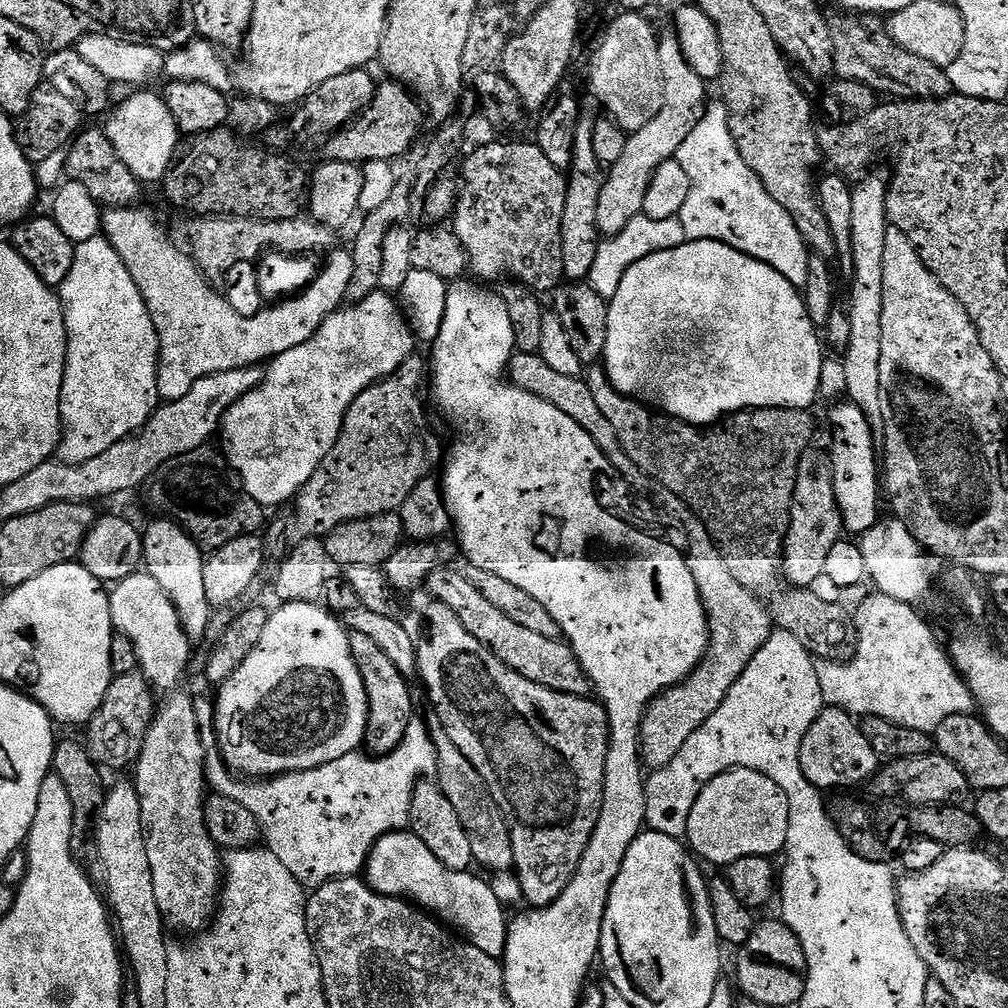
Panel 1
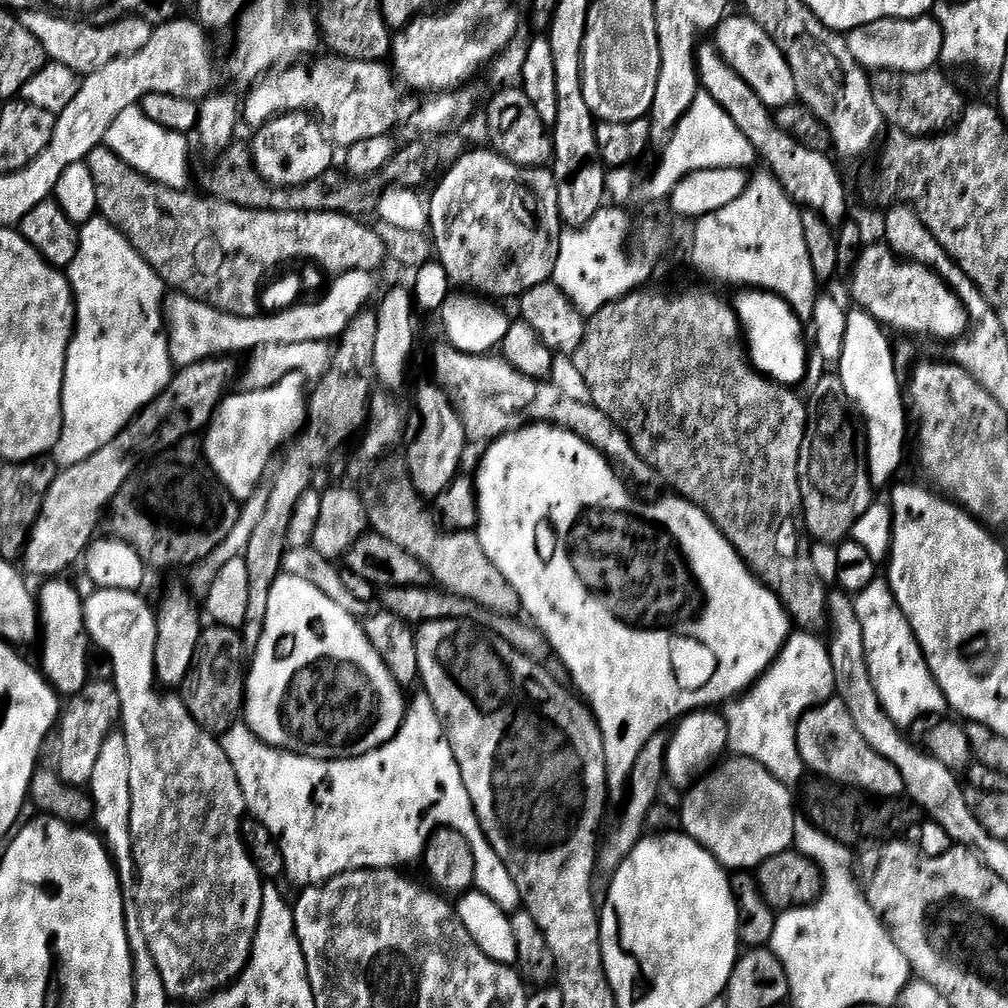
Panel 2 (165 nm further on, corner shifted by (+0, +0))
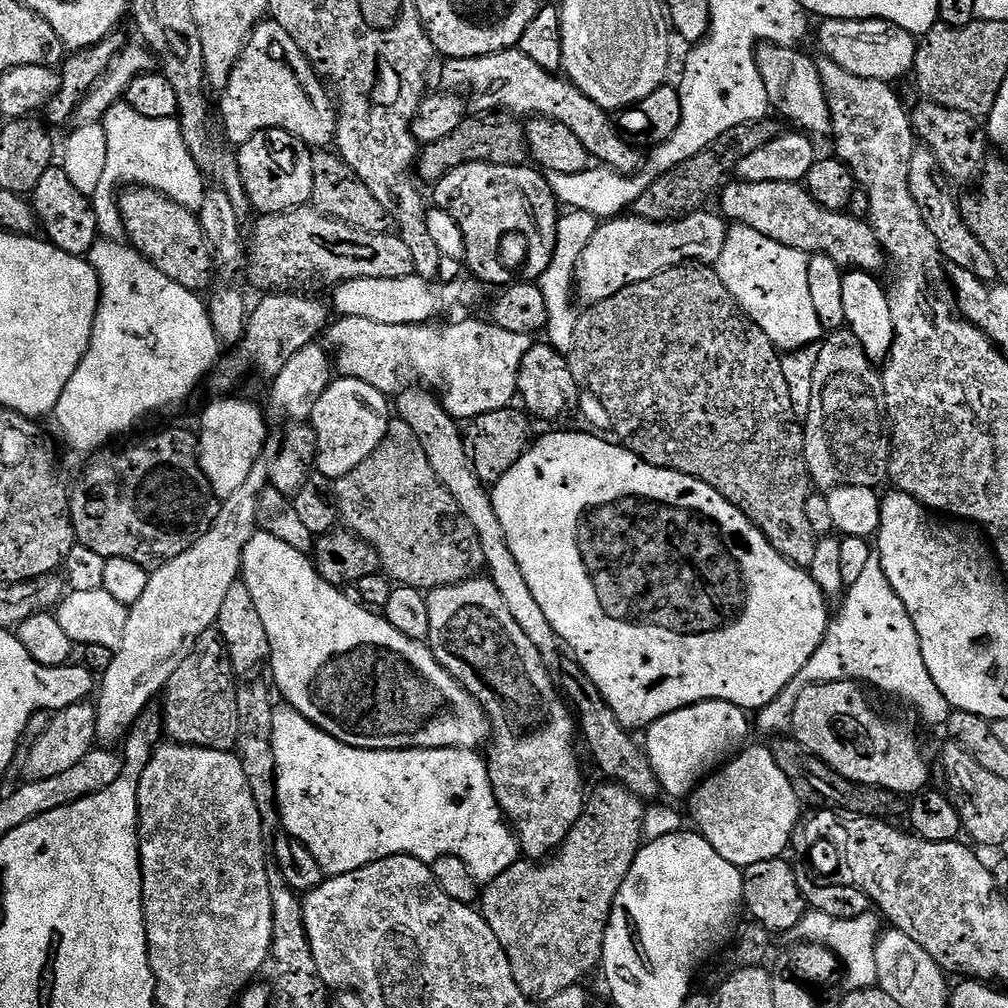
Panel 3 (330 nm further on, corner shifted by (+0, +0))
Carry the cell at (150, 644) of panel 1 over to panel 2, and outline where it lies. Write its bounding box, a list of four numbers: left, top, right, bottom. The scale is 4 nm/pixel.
[84,588,266,1002]

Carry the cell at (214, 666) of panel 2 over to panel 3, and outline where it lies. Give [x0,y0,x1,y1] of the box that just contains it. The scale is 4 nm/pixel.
[162,630,238,752]

